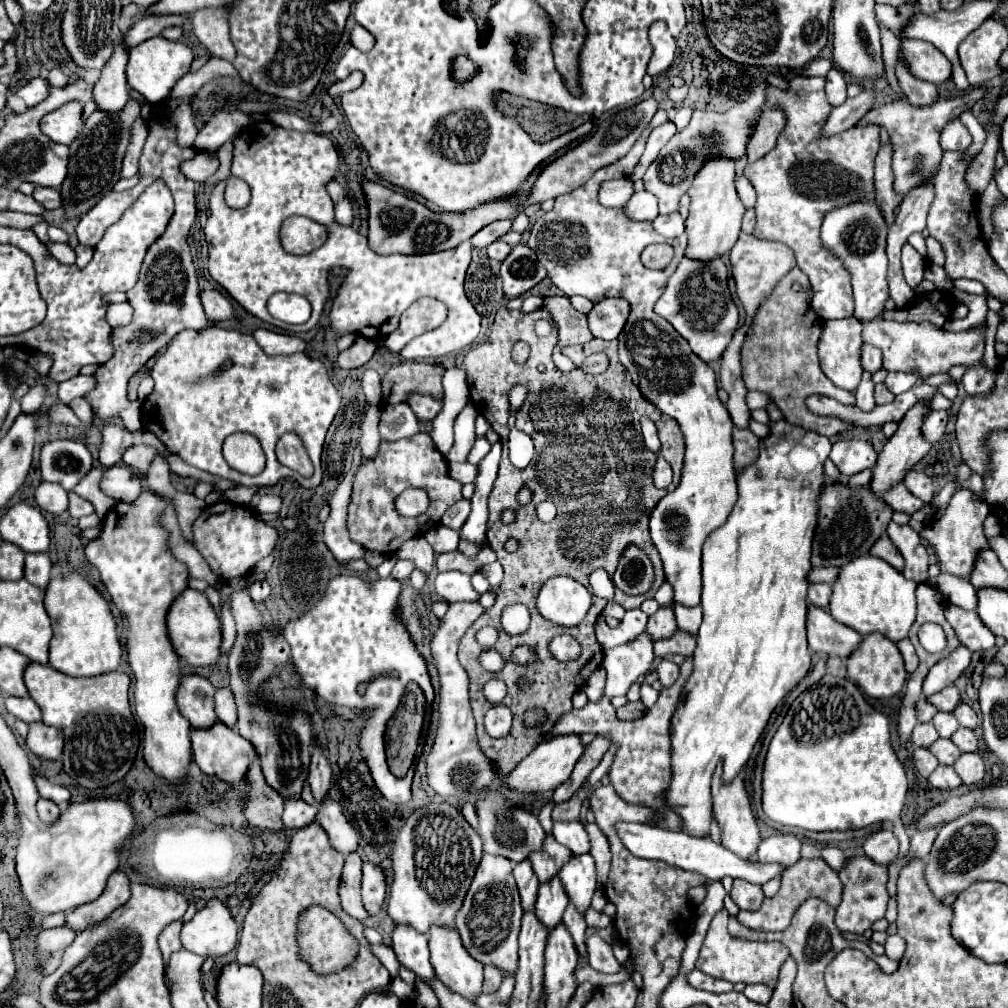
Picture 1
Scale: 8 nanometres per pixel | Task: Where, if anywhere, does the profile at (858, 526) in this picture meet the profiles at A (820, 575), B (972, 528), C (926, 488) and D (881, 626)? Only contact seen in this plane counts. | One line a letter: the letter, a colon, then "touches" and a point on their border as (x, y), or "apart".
A: touches (825, 567)
B: apart
C: apart
D: touches (854, 558)

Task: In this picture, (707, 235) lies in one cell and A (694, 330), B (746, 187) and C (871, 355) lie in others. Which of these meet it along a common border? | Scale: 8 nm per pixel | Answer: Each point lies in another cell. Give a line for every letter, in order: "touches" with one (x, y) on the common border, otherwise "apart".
A: touches (701, 259)
B: touches (738, 194)
C: apart

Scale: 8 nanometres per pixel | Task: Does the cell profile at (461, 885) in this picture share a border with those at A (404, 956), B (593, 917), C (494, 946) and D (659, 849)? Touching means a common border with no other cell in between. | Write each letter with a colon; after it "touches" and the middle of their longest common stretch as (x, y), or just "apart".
A: touches (411, 928)
B: apart
C: touches (467, 892)
D: apart

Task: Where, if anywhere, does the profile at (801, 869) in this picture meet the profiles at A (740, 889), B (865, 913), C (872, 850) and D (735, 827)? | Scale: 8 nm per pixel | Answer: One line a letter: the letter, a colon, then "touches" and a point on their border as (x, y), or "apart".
A: touches (754, 910)
B: touches (842, 890)
C: apart
D: apart

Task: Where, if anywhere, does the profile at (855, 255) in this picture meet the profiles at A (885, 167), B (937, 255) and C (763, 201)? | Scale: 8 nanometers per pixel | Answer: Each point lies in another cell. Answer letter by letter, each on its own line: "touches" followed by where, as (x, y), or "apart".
A: touches (881, 211)
B: apart
C: touches (835, 253)

